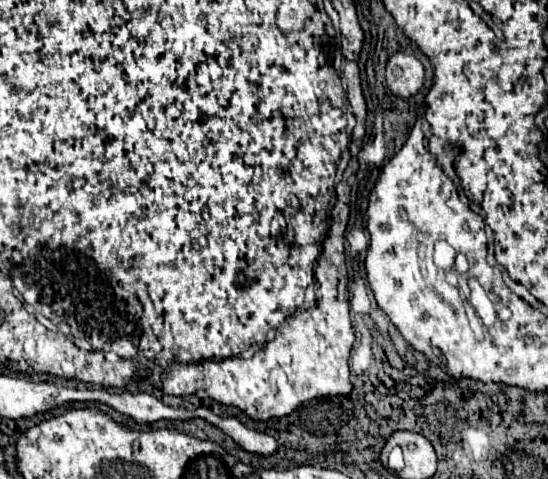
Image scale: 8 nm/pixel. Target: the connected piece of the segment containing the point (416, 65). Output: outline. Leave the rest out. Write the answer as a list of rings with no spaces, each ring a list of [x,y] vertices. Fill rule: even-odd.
[[[394,53],[386,65],[388,89],[402,99],[416,95],[426,81],[426,71],[420,59],[406,53]]]

